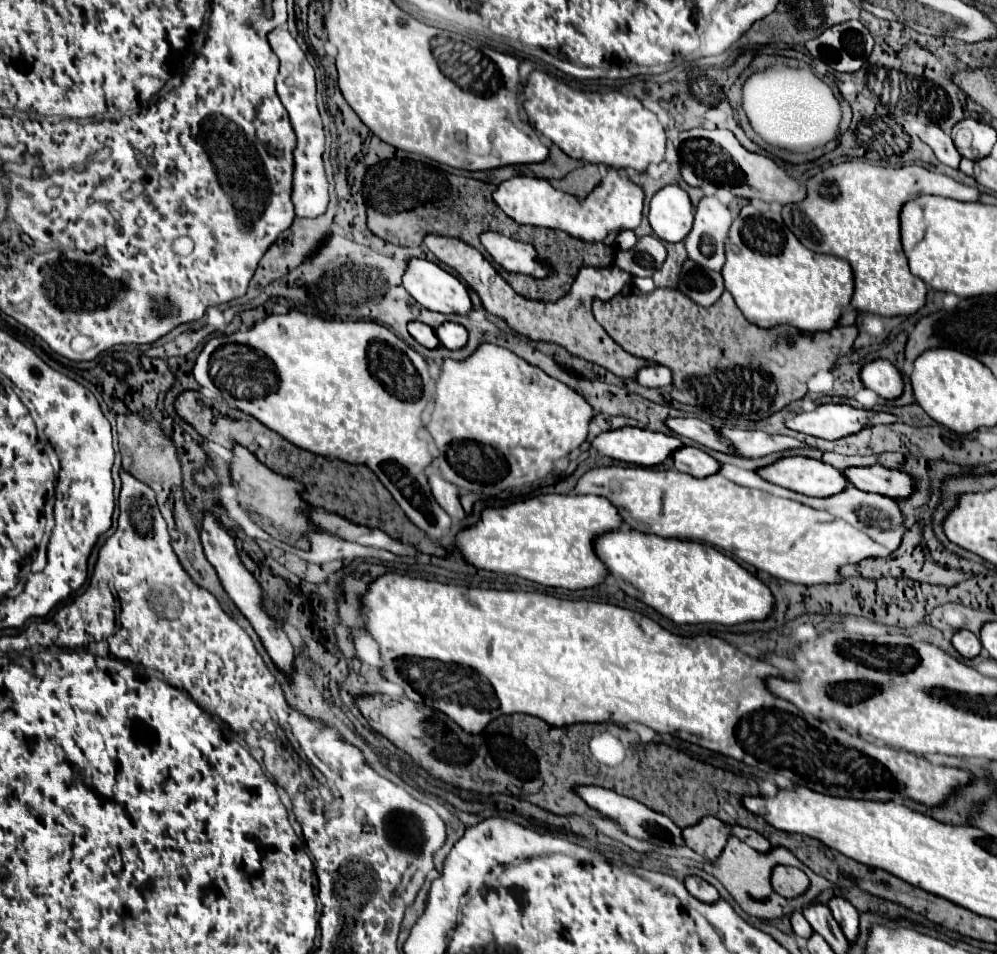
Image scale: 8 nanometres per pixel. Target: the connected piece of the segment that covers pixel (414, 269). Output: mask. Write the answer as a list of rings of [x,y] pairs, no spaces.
[[[409,258],[403,288],[427,310],[443,314],[467,314],[471,300],[467,288],[449,272],[423,258]]]

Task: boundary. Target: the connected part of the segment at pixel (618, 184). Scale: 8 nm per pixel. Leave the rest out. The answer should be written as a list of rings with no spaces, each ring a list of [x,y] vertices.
[[[607,168],[601,184],[597,184],[595,190],[585,198],[577,198],[569,192],[559,192],[545,178],[513,176],[497,186],[493,200],[509,218],[519,224],[561,230],[583,242],[603,242],[603,238],[613,230],[635,230],[641,224],[645,192],[639,184],[629,180],[623,168]]]

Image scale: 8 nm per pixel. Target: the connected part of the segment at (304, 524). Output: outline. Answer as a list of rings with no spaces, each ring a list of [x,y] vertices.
[[[233,444],[233,460],[229,464],[231,470],[231,482],[237,490],[237,502],[249,512],[251,520],[265,530],[267,534],[271,534],[273,538],[297,546],[301,550],[309,548],[309,542],[305,540],[305,532],[311,532],[313,528],[309,526],[309,520],[305,518],[305,514],[301,514],[301,506],[307,506],[301,498],[299,498],[299,490],[301,484],[283,478],[281,474],[269,470],[267,466],[263,466],[255,454],[251,454],[245,446],[241,444]]]

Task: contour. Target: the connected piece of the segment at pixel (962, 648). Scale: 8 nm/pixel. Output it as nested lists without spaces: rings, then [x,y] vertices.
[[[959,630],[953,634],[953,646],[963,658],[975,658],[981,652],[979,638],[969,630]]]

